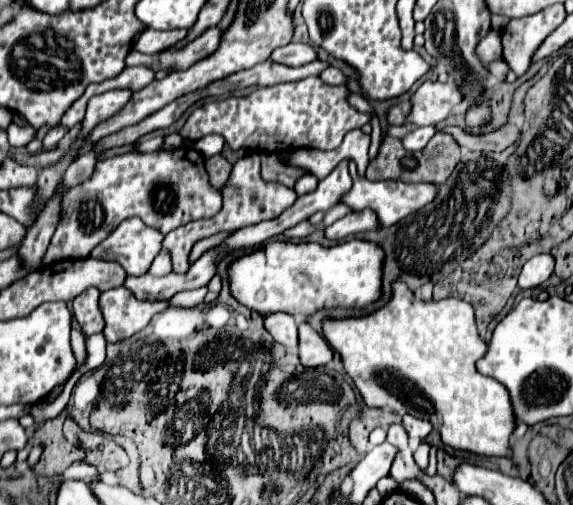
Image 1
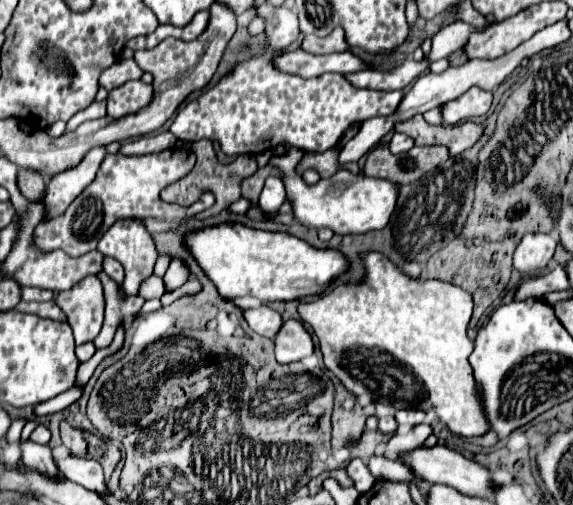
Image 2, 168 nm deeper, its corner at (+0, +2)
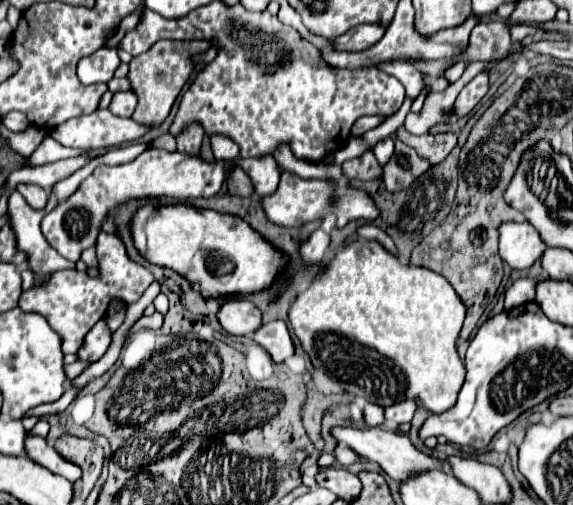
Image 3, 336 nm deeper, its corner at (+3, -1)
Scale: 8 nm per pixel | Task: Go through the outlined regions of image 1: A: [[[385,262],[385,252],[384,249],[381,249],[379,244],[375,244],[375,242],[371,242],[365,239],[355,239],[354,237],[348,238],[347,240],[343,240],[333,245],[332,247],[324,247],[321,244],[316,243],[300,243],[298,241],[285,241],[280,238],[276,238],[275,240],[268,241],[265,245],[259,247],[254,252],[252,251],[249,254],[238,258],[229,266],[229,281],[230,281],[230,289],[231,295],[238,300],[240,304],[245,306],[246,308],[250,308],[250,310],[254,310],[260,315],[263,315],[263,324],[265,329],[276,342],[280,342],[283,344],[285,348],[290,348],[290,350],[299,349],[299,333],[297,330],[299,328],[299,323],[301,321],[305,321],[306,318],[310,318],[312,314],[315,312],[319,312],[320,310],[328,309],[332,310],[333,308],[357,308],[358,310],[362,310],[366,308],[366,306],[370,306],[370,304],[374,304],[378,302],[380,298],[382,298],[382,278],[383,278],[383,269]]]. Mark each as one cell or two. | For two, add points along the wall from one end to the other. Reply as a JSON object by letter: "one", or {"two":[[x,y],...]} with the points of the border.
{"A":{"two":[[264,316],[268,313],[283,311],[291,313],[300,321]]}}

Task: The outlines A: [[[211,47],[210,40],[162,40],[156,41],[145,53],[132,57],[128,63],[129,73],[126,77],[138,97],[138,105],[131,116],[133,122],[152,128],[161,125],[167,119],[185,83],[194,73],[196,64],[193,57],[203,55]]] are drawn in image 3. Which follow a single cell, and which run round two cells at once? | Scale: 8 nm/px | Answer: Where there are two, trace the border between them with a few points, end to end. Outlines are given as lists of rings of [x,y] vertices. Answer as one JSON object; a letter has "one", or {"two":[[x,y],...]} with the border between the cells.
{"A":"one"}

